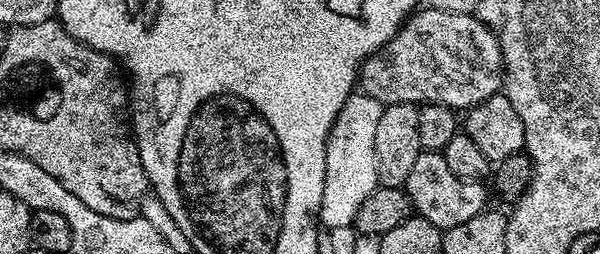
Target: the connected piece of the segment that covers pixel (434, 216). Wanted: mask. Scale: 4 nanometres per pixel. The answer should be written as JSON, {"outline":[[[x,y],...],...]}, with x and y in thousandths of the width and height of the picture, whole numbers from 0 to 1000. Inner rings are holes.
{"outline":[[[702,591],[690,657],[683,665],[683,701],[677,701],[672,748],[683,780],[692,846],[710,858],[725,898],[745,906],[757,890],[770,890],[770,874],[790,858],[790,843],[815,815],[813,756],[807,732],[797,709],[765,709],[757,669],[743,654],[732,594]]]}

